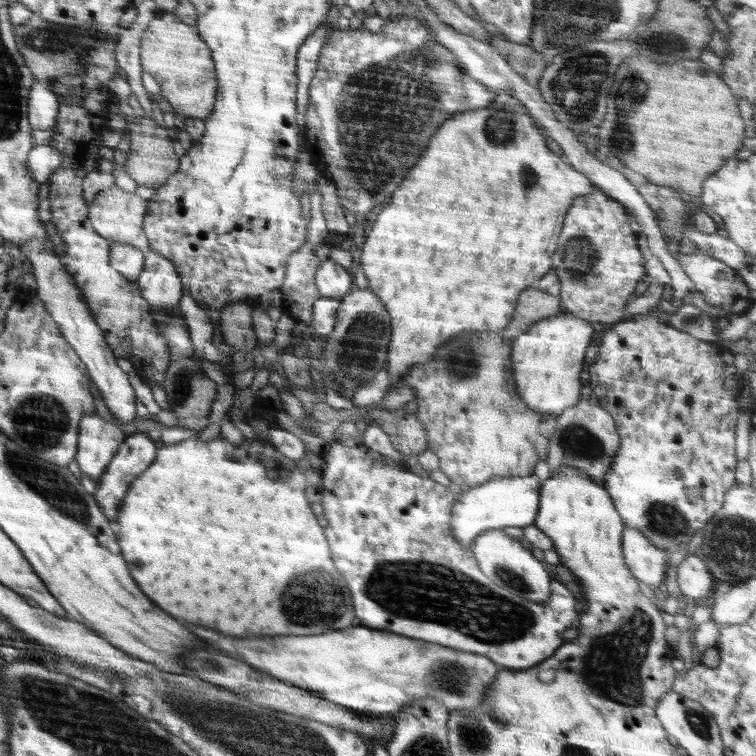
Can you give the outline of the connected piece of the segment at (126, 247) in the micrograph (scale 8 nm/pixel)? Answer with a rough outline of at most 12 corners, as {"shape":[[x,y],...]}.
{"shape":[[111,241],[111,267],[137,282],[145,254],[139,248]]}

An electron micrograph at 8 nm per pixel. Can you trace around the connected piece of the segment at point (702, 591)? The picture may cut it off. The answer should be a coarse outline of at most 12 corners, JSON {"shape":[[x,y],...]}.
{"shape":[[699,553],[677,567],[678,588],[693,603],[712,596],[716,580]]}

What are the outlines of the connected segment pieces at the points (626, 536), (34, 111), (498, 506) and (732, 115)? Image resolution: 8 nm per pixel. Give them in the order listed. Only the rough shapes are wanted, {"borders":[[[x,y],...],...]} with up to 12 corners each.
{"borders":[[[626,524],[621,542],[632,576],[664,588],[669,552]],[[36,82],[28,100],[28,120],[37,131],[52,130],[58,99]],[[536,475],[495,477],[456,495],[453,540],[534,524]],[[696,59],[619,66],[596,134],[697,201],[744,149],[736,95]]]}

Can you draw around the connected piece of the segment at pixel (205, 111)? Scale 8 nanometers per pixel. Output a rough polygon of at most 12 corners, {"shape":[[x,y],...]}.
{"shape":[[160,11],[142,34],[142,71],[184,119],[218,88],[195,26]]}

